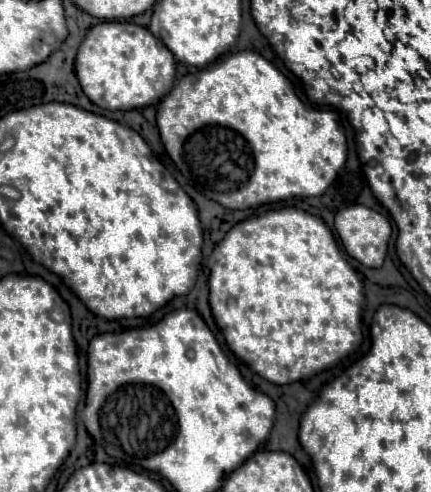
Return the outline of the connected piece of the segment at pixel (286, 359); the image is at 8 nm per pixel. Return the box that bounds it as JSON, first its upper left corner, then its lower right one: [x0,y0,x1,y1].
[207,207,363,385]

